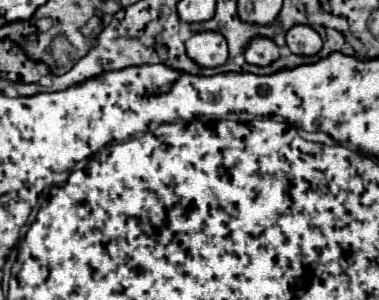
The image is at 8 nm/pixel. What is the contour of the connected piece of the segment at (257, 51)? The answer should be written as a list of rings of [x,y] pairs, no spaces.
[[[255,39],[255,43],[251,43],[251,47],[247,47],[245,51],[245,61],[251,65],[265,67],[277,59],[279,59],[279,47],[271,43],[271,39]]]

